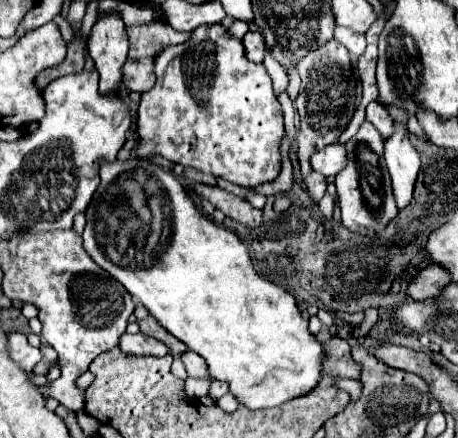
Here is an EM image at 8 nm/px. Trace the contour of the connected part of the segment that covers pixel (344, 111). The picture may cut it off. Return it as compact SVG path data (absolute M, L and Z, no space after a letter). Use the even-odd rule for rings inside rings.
M337 40L327 42L325 46L319 46L313 50L313 54L307 54L297 64L299 76L301 76L301 90L295 100L295 108L299 112L301 124L299 124L299 164L301 164L301 180L307 186L307 194L313 202L319 202L325 194L327 180L313 172L309 166L309 156L317 150L325 148L327 144L333 144L355 112L355 78L351 72L351 58L345 46L341 46Z

